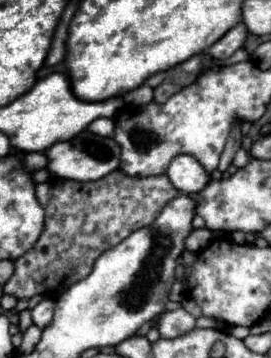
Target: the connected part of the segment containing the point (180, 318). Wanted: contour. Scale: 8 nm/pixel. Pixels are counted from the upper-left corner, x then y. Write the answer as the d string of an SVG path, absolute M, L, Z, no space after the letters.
M183 307L175 311L165 311L157 321L157 329L161 337L171 337L171 339L189 333L193 327L195 327L195 317L187 313Z

